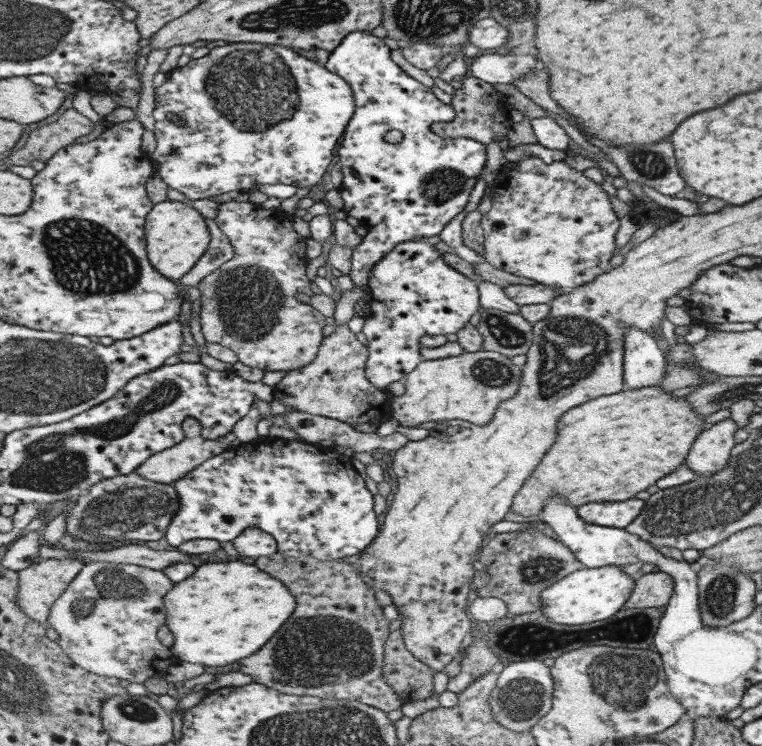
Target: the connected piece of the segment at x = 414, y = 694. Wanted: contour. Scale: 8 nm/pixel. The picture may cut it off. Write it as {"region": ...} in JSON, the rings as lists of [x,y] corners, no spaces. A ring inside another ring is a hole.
{"region":[[[398,630],[390,632],[383,655],[383,679],[405,703],[425,700],[434,694],[433,672],[407,650]]]}

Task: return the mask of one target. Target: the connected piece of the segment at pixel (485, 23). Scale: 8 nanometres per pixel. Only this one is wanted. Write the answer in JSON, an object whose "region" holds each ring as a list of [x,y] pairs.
{"region":[[[485,17],[477,20],[468,30],[467,44],[473,44],[483,52],[495,51],[499,46],[507,42],[509,31],[500,25],[495,19]]]}

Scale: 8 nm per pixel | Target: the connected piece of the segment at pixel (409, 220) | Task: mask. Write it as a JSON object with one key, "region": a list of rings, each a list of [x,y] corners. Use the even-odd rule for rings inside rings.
{"region":[[[355,31],[332,52],[326,62],[326,68],[347,80],[351,93],[355,92],[355,120],[339,149],[339,162],[343,180],[339,187],[344,201],[343,211],[346,216],[356,218],[367,232],[359,244],[353,245],[350,256],[348,276],[354,286],[365,292],[368,288],[370,271],[383,255],[393,250],[403,241],[414,238],[429,238],[439,234],[441,229],[455,214],[459,214],[467,204],[473,184],[478,182],[485,167],[485,144],[473,139],[443,139],[431,133],[431,124],[451,122],[454,110],[451,105],[439,102],[429,88],[410,78],[391,61],[390,49],[382,38],[371,35],[370,31]],[[390,130],[401,133],[401,140],[391,144],[383,137]]]}

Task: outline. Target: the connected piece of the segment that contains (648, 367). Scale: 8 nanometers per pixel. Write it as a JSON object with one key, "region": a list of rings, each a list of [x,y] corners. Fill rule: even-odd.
{"region":[[[635,327],[623,334],[621,382],[626,389],[653,387],[664,377],[664,355],[655,340]]]}

